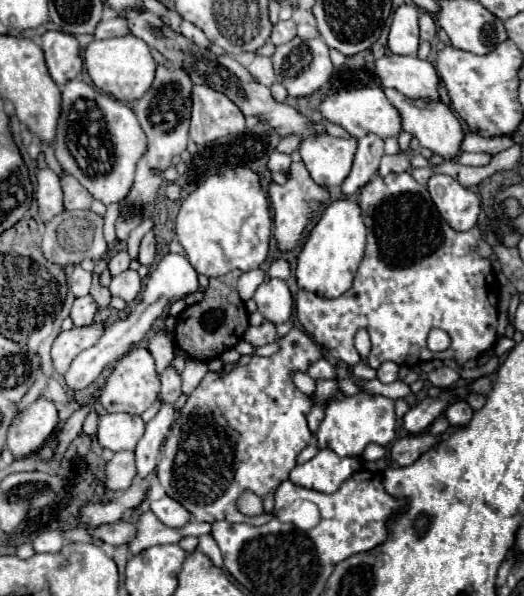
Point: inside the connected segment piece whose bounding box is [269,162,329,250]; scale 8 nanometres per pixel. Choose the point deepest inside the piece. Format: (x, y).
(293, 204)

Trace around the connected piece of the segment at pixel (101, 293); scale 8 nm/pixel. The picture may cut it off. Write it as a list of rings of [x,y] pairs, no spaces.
[[[93,272],[93,286],[91,286],[91,296],[95,298],[95,302],[97,302],[97,306],[109,306],[109,300],[111,300],[111,292],[109,292],[109,288],[105,288],[105,286],[101,286],[101,282],[99,282],[99,274],[97,272]]]

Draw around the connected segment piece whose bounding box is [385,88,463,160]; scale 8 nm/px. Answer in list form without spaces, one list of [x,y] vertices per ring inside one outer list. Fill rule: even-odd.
[[[385,88],[385,94],[389,98],[389,102],[401,112],[401,118],[403,118],[403,130],[405,132],[411,132],[421,146],[433,150],[435,154],[443,156],[443,158],[453,158],[457,156],[461,150],[459,150],[459,144],[463,140],[463,128],[461,128],[461,122],[459,118],[453,114],[453,110],[443,104],[441,100],[427,100],[427,98],[407,98],[403,96],[399,90],[395,88]]]

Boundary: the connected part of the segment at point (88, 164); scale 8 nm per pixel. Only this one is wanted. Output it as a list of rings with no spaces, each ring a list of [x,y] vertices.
[[[69,80],[61,90],[61,116],[53,148],[63,172],[75,176],[95,200],[109,206],[127,196],[135,164],[143,156],[147,140],[129,106],[81,80]]]

